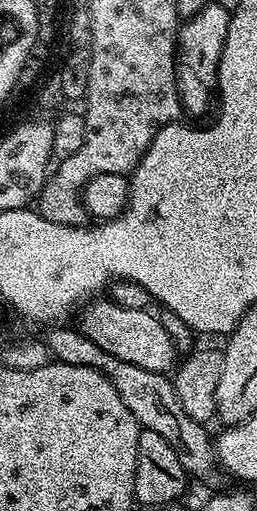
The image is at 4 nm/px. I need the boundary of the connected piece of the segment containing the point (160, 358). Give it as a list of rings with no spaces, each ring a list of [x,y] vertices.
[[[95,298],[80,309],[80,332],[107,354],[123,362],[134,363],[144,370],[172,373],[179,360],[179,349],[173,335],[166,330],[162,317],[152,316],[145,306],[128,308],[126,304],[119,304],[112,298],[101,299],[105,298]]]

